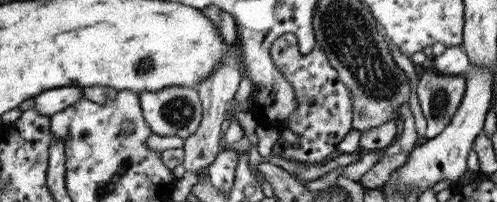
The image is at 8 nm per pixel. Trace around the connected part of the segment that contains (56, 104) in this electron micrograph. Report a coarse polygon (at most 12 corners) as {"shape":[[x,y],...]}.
{"shape":[[77,86],[34,97],[37,113],[51,117],[83,99]]}

